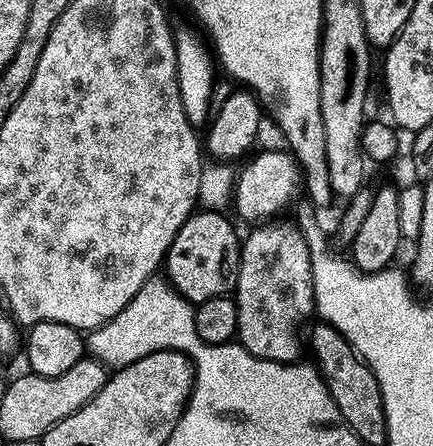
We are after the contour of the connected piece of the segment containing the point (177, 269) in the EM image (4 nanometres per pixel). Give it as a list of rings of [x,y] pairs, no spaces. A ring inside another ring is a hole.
[[[219,211],[190,213],[183,227],[179,227],[169,252],[165,254],[164,276],[194,306],[207,299],[232,294],[237,287],[242,238],[237,237],[232,223],[223,216],[225,215]]]

